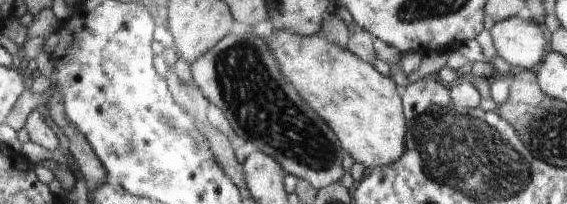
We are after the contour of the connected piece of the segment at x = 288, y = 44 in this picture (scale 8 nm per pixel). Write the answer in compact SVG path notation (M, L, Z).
M273 29L268 35L270 49L278 53L278 61L282 61L282 69L286 69L286 77L302 89L302 97L318 109L319 115L333 129L341 142L342 149L368 169L392 165L398 161L405 151L405 132L408 128L405 121L404 103L396 91L396 84L391 77L378 73L374 67L368 65L362 58L350 53L347 47L332 45L319 31L315 35L298 36L288 29Z

